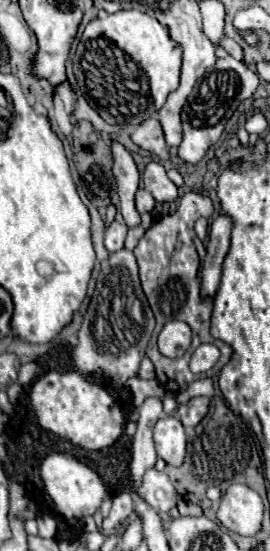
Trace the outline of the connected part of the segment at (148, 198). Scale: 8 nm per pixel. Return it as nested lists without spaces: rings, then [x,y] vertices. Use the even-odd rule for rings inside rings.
[[[138,189],[138,193],[136,193],[136,209],[140,213],[144,213],[144,211],[152,211],[152,207],[154,207],[154,197],[146,189]]]

